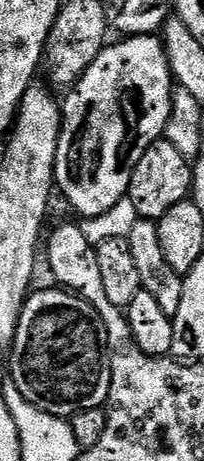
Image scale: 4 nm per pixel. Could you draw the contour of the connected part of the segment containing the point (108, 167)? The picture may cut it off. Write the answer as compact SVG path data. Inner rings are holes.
M131 35L129 37L119 38L119 40L119 43L111 42L102 48L102 51L96 57L96 61L92 61L92 65L83 73L82 78L74 84L72 90L67 94L71 95L67 99L64 99L62 103L62 132L60 133L60 141L58 142L54 182L60 195L62 191L63 197L83 215L83 220L86 221L108 213L121 199L127 198L130 182L132 181L132 173L136 169L140 157L144 157L147 149L165 136L166 126L168 125L170 114L174 108L176 84L174 74L170 71L170 62L166 56L166 45L162 42L161 38L158 35Z

